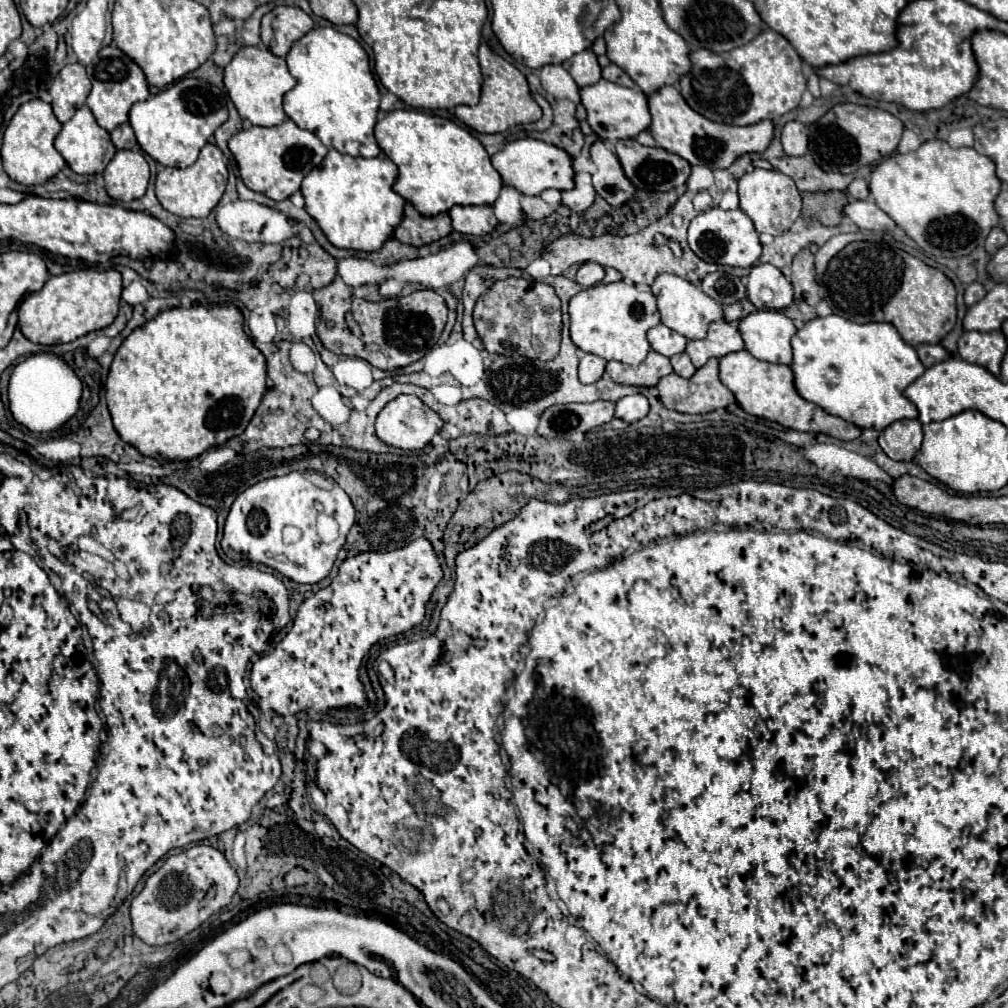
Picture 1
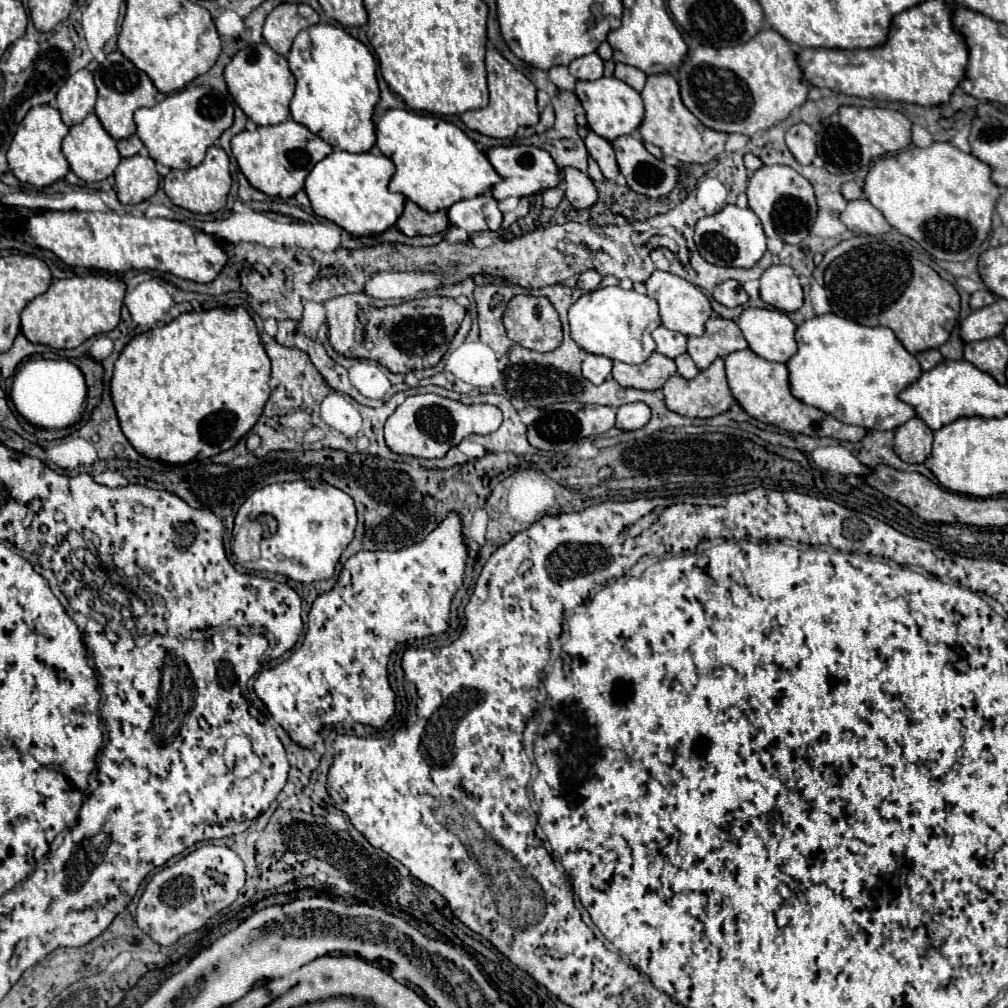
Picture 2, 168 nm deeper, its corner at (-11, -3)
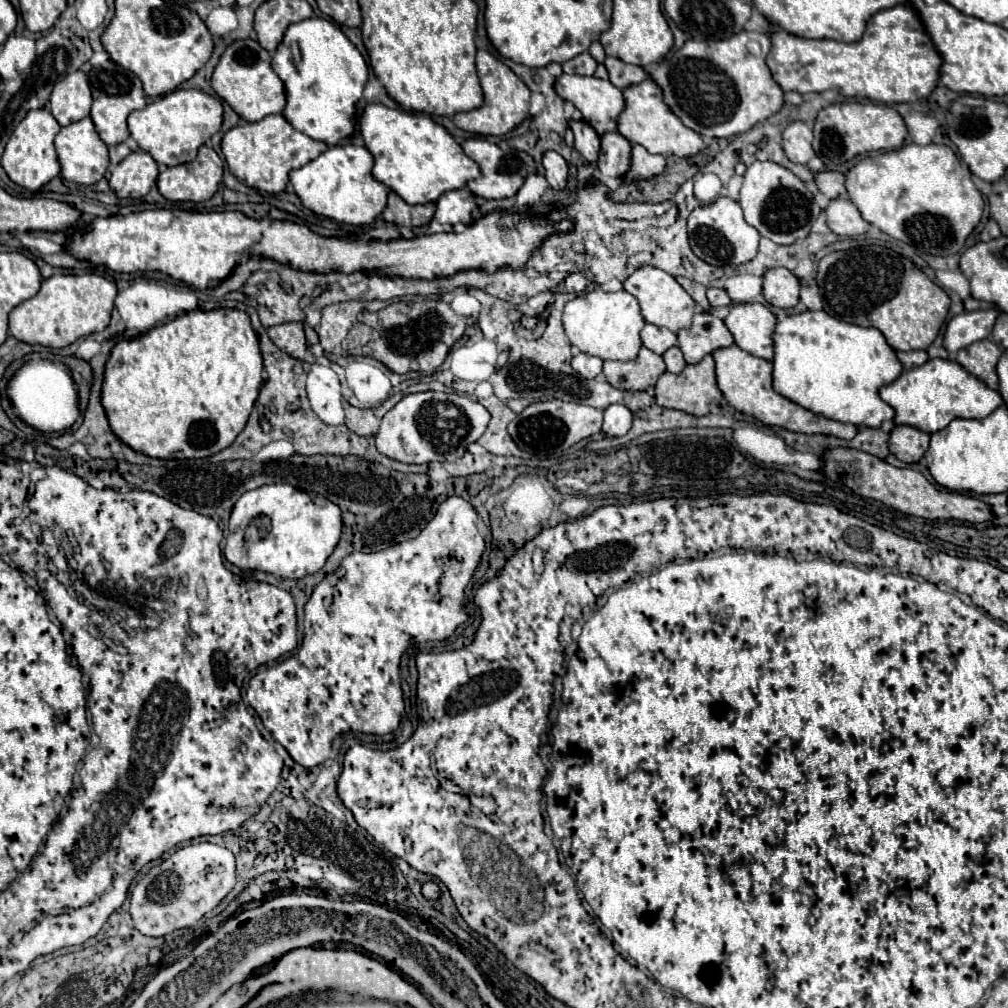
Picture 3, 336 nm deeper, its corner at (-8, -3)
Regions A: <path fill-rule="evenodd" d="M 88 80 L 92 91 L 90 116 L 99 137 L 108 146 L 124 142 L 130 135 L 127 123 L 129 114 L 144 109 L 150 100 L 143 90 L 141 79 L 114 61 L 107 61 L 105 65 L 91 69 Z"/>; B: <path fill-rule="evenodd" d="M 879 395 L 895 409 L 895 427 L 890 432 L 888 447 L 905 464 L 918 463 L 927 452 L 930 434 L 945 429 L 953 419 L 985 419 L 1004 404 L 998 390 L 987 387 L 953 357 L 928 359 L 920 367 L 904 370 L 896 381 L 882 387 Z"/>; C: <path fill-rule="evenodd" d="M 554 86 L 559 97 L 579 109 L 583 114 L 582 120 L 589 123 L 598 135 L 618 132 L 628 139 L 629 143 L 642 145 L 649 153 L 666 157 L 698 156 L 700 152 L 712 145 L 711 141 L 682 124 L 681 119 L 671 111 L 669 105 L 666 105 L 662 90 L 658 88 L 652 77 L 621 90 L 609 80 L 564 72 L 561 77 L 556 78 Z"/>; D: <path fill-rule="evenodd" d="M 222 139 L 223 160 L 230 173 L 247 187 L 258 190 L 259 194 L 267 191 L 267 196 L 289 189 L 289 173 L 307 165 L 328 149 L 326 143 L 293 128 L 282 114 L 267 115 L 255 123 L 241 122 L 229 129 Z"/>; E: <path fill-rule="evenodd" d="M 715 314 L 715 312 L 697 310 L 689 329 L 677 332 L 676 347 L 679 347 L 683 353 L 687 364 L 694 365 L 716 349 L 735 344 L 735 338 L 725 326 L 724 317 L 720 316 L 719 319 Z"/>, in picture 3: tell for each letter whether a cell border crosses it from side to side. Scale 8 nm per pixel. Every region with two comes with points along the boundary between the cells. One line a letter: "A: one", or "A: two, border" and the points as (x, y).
A: one
B: two, border (895, 425), (908, 424), (929, 434)
C: two, border (622, 90), (624, 107), (617, 118), (617, 131)
D: one
E: one

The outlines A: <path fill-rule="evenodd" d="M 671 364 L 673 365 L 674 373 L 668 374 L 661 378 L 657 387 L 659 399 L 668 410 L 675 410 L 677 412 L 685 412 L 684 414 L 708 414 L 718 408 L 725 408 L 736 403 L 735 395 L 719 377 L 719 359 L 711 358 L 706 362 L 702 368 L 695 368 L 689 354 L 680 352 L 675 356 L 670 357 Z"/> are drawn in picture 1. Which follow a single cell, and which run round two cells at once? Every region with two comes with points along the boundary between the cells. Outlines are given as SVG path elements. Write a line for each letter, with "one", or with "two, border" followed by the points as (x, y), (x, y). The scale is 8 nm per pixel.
A: two, border (698, 369), (687, 378), (674, 373)

